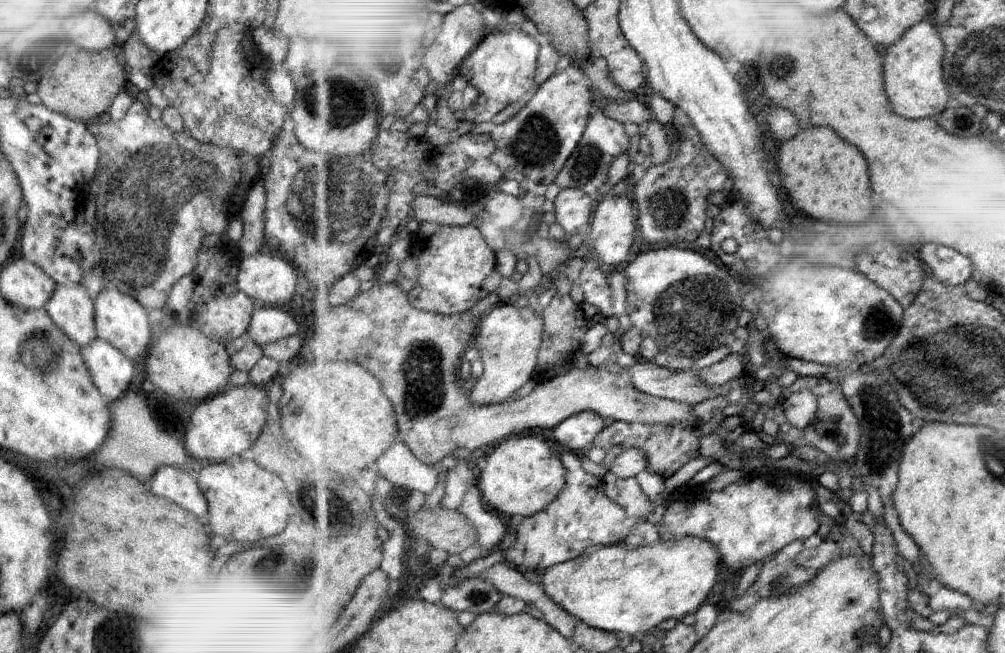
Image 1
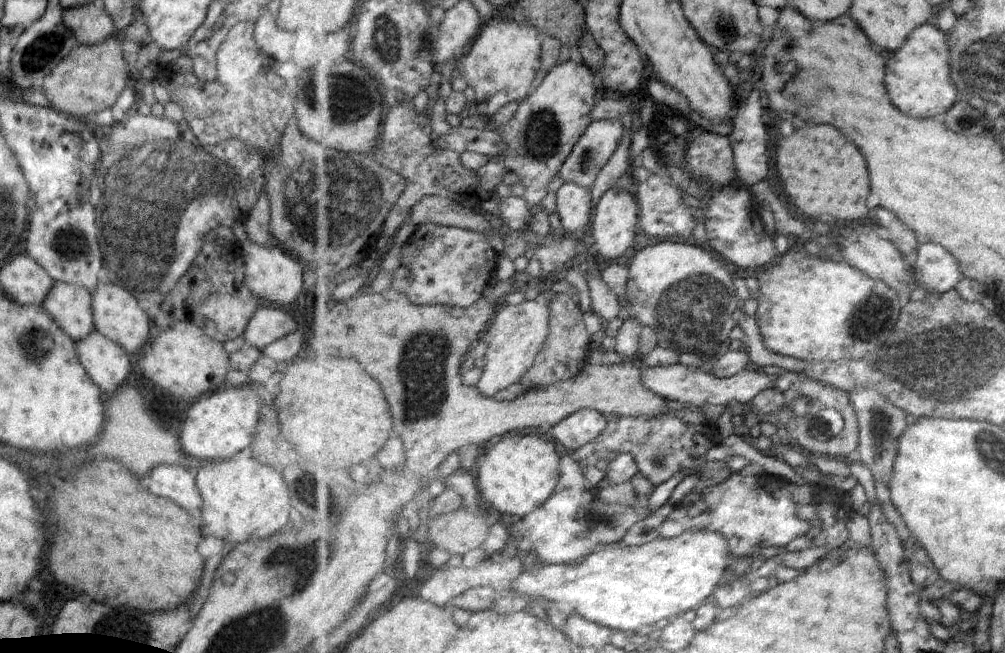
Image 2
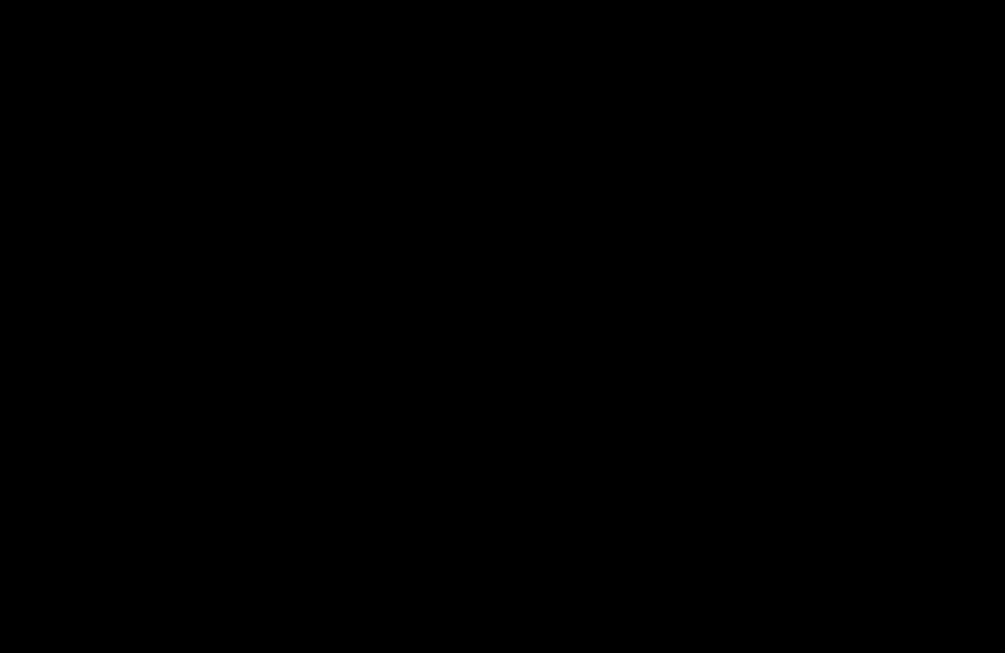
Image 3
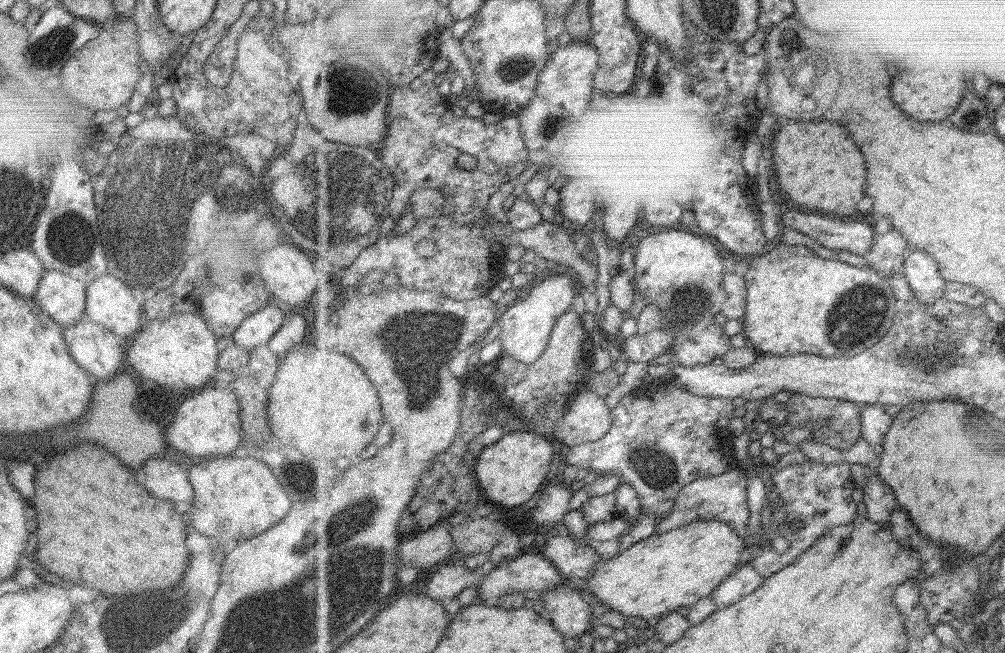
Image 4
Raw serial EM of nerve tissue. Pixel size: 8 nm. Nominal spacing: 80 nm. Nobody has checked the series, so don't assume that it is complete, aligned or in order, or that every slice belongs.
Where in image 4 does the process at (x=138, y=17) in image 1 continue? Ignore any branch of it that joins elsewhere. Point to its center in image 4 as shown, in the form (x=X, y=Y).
(x=186, y=0)

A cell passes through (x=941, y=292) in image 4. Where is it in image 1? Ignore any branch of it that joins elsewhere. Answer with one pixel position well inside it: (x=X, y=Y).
(x=950, y=268)

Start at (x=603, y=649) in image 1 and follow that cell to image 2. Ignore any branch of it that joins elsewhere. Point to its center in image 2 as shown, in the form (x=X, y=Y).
(x=583, y=632)

